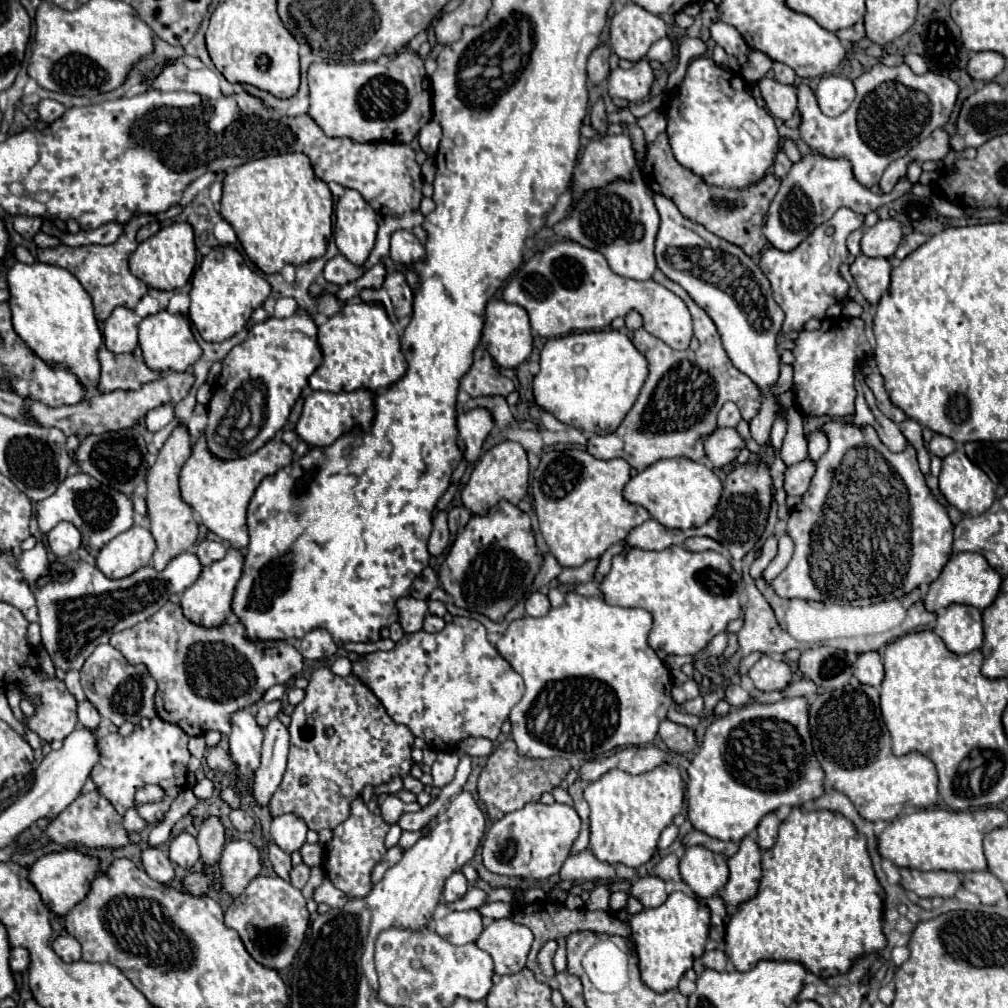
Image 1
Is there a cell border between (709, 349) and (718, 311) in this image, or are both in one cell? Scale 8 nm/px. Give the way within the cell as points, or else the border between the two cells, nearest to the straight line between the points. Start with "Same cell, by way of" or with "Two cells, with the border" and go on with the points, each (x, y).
Two cells, with the border (685, 290), (692, 297), (692, 300), (712, 318), (716, 328), (718, 328), (724, 348), (730, 360), (732, 360), (732, 364), (742, 372)

